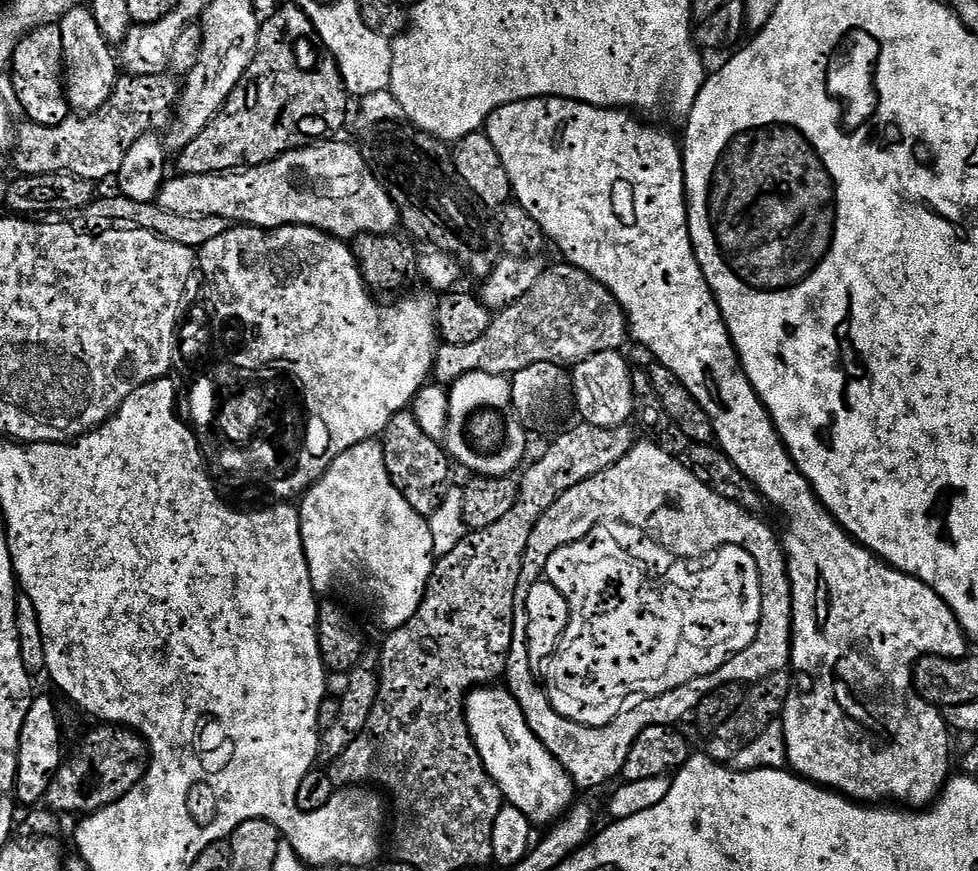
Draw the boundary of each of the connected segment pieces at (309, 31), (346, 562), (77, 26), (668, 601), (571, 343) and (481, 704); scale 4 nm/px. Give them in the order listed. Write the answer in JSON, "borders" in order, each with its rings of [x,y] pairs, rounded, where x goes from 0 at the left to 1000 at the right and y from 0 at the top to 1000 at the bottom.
{"borders":[[[[297,7],[280,15],[274,28],[286,41],[299,41],[294,46],[299,65],[290,84],[285,87],[274,78],[265,78],[262,71],[255,76],[253,86],[230,117],[228,127],[222,130],[194,166],[182,175],[183,196],[187,201],[220,202],[263,193],[303,170],[338,162],[343,152],[351,149],[352,127],[358,110],[344,73],[321,49],[321,36],[314,16],[306,8]]],[[[375,505],[346,521],[331,545],[306,575],[309,620],[317,664],[321,677],[328,685],[353,684],[354,688],[377,698],[389,711],[393,723],[404,723],[423,710],[438,682],[438,669],[448,642],[444,618],[441,617],[439,598],[425,589],[423,581],[415,576],[405,559],[372,560],[369,565],[364,565],[364,542],[385,542],[391,549],[397,546],[392,509]]],[[[85,7],[74,10],[60,25],[65,70],[66,109],[70,119],[81,130],[94,131],[108,118],[119,100],[123,80],[113,54],[103,37],[93,10]]],[[[610,608],[605,614],[595,618],[591,622],[583,622],[566,636],[558,645],[555,660],[558,666],[565,670],[575,682],[576,687],[582,693],[582,716],[577,729],[571,736],[571,747],[564,753],[560,767],[560,785],[558,793],[560,801],[564,806],[564,813],[567,817],[575,821],[575,815],[595,815],[595,808],[618,808],[618,799],[634,799],[636,811],[641,814],[647,806],[655,801],[664,801],[681,797],[691,789],[706,783],[718,775],[726,775],[733,770],[740,761],[757,747],[762,747],[764,743],[772,735],[775,728],[777,711],[779,710],[780,675],[781,670],[776,660],[769,659],[765,661],[766,644],[763,642],[763,634],[757,627],[739,628],[735,634],[727,639],[723,645],[703,646],[691,645],[683,648],[679,652],[679,658],[675,661],[675,680],[669,672],[663,667],[663,661],[658,658],[658,652],[638,630],[638,625],[626,611]]],[[[572,301],[553,315],[545,332],[532,346],[508,357],[502,364],[502,372],[489,393],[480,396],[451,394],[446,402],[444,432],[451,442],[458,443],[482,427],[496,427],[506,432],[522,433],[525,427],[538,425],[550,416],[562,416],[574,420],[588,420],[613,403],[637,401],[638,390],[643,385],[642,369],[634,354],[634,348],[611,323],[603,319],[595,310],[586,308],[580,301]]],[[[492,788],[479,797],[474,825],[501,893],[510,901],[518,922],[534,932],[545,947],[573,941],[590,917],[585,892],[554,856],[540,831],[532,831],[536,816],[524,817],[532,807],[515,788]]]]}

